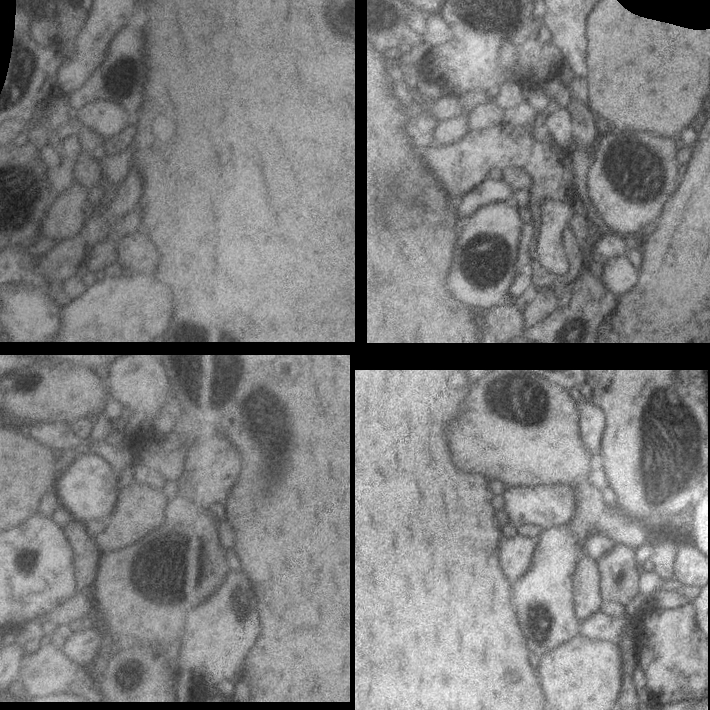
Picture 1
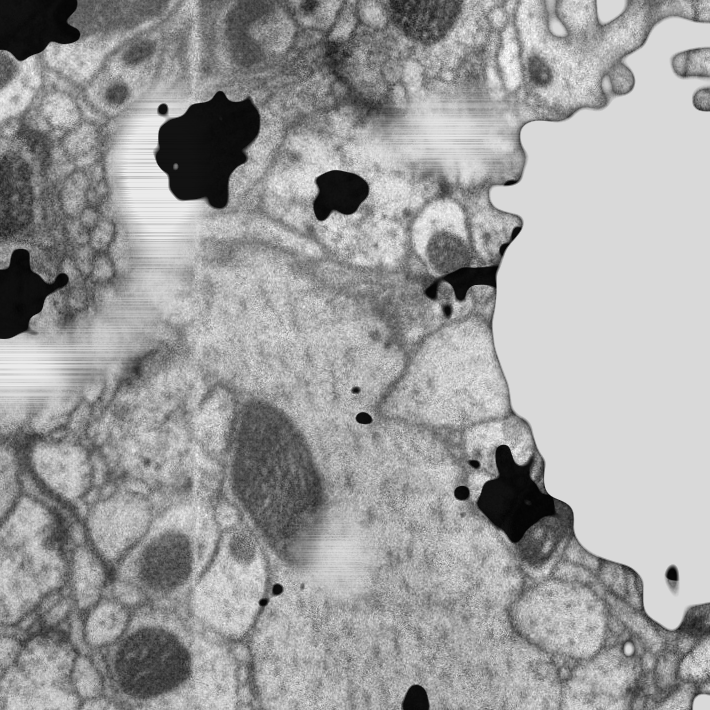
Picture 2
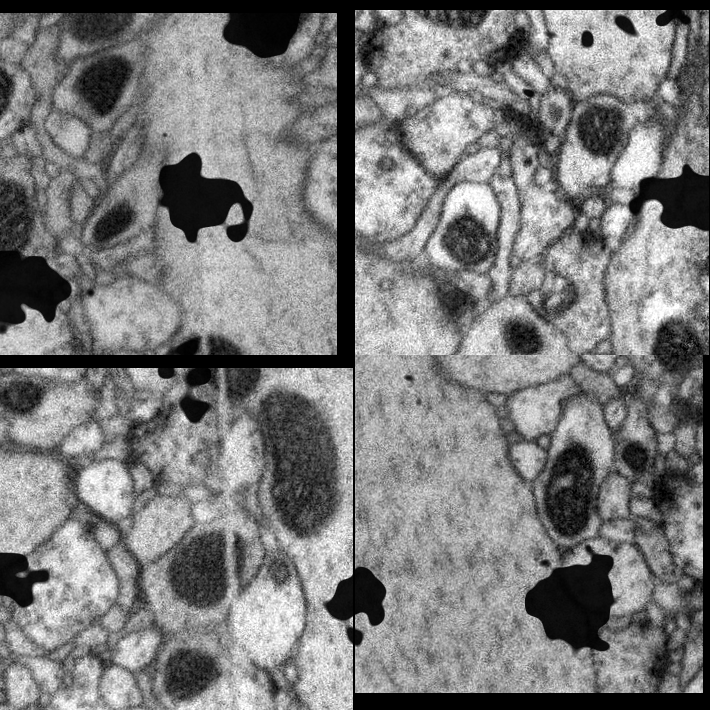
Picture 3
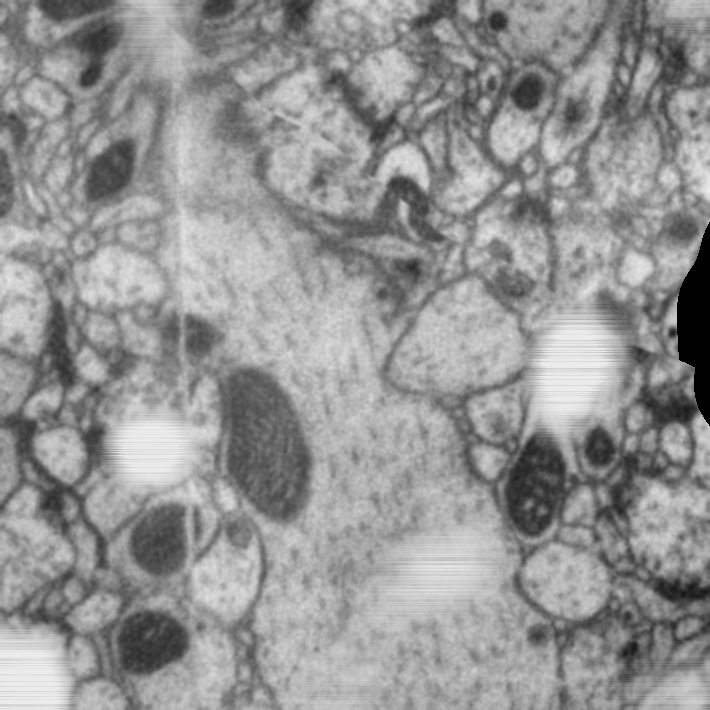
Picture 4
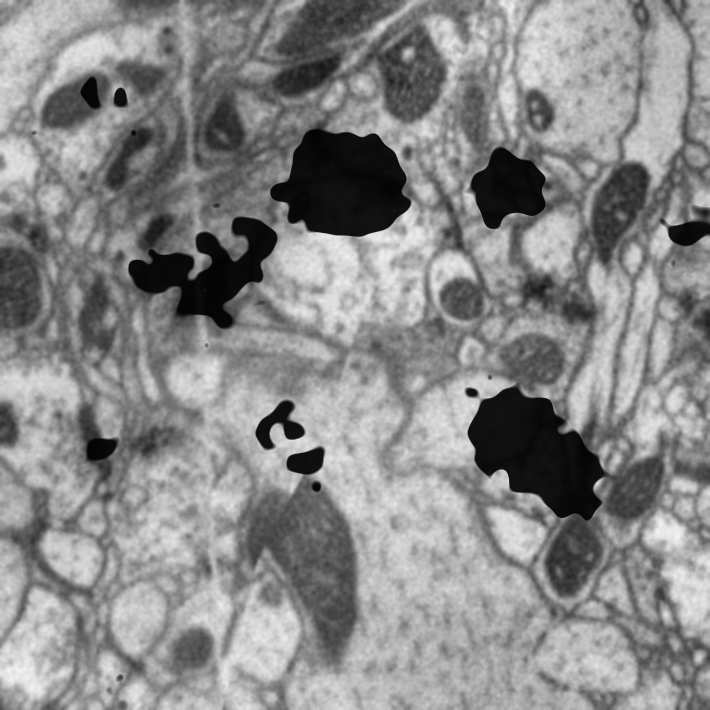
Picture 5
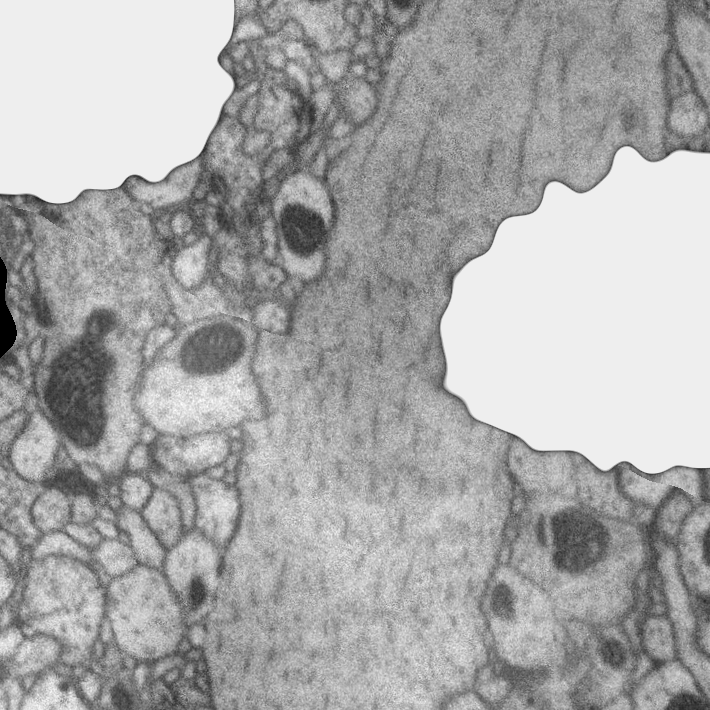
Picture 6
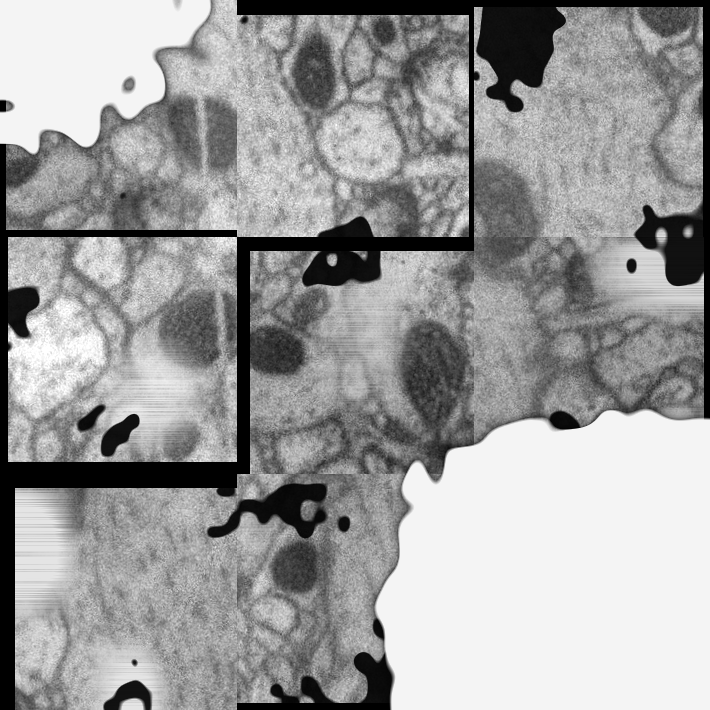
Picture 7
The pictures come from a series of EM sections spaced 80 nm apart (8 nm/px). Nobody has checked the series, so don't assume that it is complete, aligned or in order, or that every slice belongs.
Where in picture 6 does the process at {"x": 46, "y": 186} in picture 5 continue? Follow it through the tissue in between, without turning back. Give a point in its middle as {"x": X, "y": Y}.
{"x": 687, "y": 117}

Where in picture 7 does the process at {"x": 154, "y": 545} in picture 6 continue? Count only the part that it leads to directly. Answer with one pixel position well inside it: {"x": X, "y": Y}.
{"x": 384, "y": 22}

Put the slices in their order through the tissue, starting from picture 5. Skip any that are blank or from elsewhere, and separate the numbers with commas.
5, 2, 4, 3, 7, 1, 6

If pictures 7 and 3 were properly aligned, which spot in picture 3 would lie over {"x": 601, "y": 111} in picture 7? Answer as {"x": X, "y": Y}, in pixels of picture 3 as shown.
{"x": 399, "y": 335}

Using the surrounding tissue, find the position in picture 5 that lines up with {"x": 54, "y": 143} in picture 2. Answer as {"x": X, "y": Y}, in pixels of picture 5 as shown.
{"x": 54, "y": 234}

